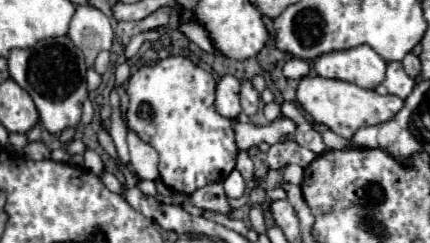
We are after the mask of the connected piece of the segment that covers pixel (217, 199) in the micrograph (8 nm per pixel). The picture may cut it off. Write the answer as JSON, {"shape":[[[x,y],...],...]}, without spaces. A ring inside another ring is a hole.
{"shape":[[[210,183],[204,185],[200,189],[196,189],[190,195],[190,203],[200,207],[200,209],[210,209],[210,211],[220,211],[220,213],[230,213],[230,205],[228,199],[224,195],[224,187],[222,183]]]}

